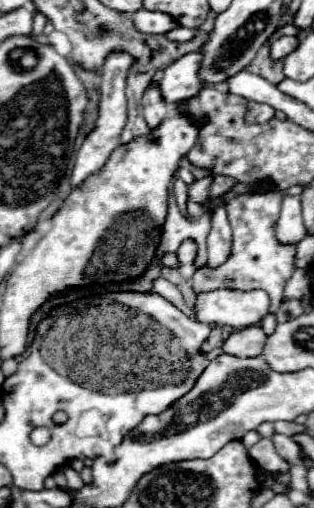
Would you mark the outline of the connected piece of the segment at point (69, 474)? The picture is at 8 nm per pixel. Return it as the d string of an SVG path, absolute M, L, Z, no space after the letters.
M67 467L65 477L67 477L67 489L69 489L69 491L81 491L81 489L83 489L83 481L81 481L79 473L73 471L71 467Z

